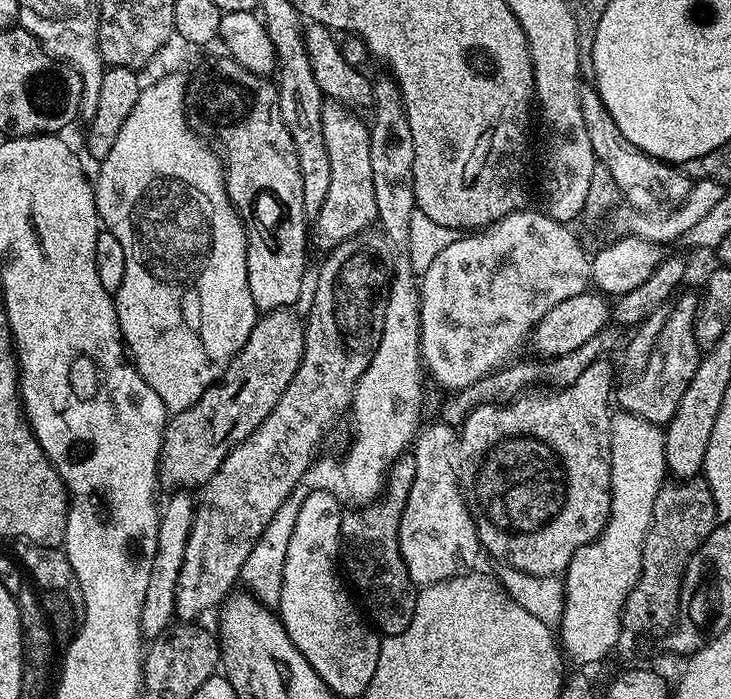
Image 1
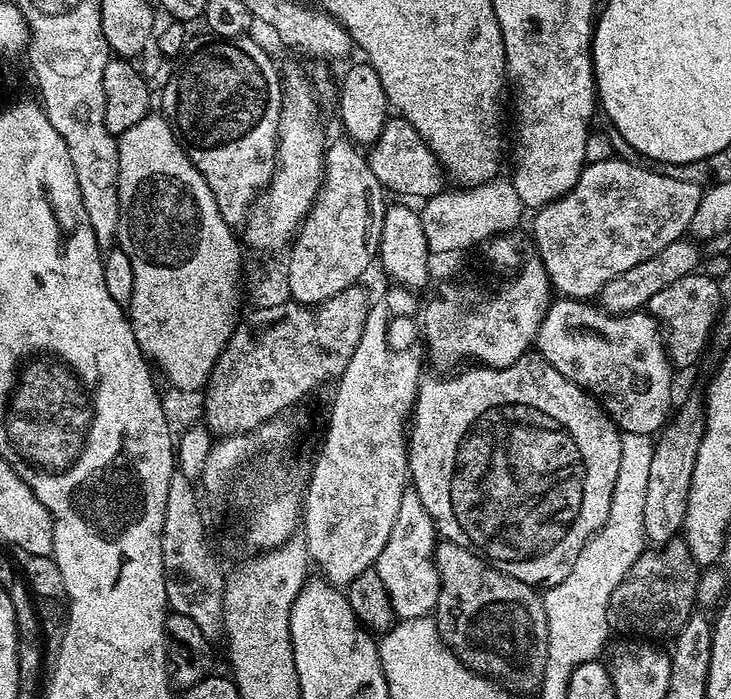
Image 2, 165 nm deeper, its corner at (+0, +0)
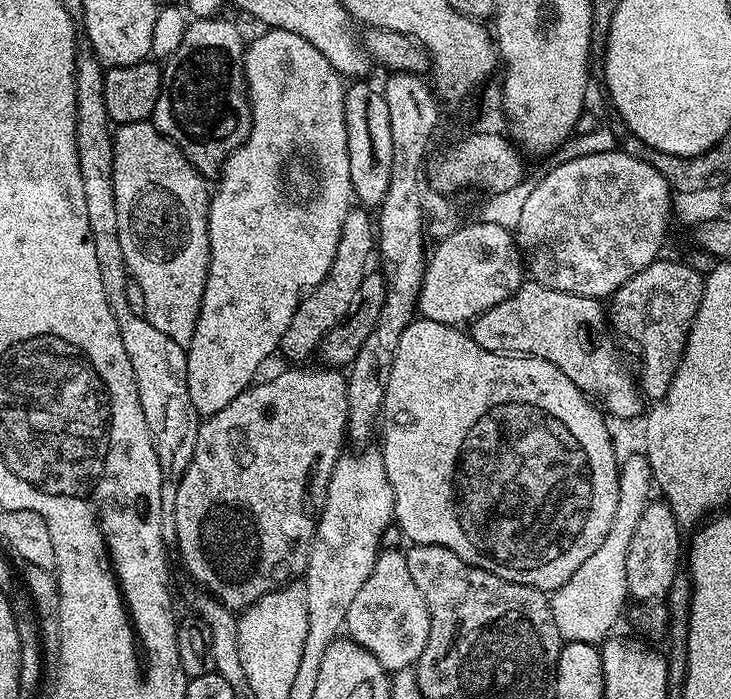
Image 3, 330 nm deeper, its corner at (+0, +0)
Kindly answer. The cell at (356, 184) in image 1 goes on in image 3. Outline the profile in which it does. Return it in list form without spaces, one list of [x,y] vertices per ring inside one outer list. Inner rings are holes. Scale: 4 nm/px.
[[[353,206],[348,209],[344,225],[342,226],[342,238],[338,242],[338,250],[334,254],[334,262],[321,284],[312,289],[301,300],[294,310],[294,318],[280,339],[279,355],[284,355],[288,362],[304,362],[312,351],[319,349],[324,343],[326,334],[331,328],[336,327],[353,311],[357,303],[360,287],[366,278],[364,267],[368,259],[374,256],[374,220],[363,207]]]

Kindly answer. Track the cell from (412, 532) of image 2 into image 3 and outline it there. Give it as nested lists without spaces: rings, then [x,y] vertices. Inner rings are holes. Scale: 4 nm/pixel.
[[[381,551],[374,562],[374,570],[362,590],[350,602],[350,610],[344,619],[347,635],[365,648],[384,668],[395,674],[411,669],[419,660],[422,650],[426,650],[426,638],[430,634],[430,614],[422,590],[414,586],[414,578],[406,567],[404,552]]]

